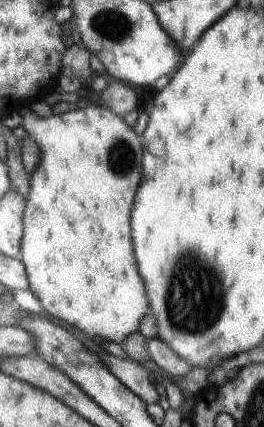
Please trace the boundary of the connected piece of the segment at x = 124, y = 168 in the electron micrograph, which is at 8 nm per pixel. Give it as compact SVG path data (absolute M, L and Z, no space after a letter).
M88 105L67 113L50 115L50 117L38 117L36 113L30 110L22 118L22 127L27 131L27 135L36 141L38 149L40 149L40 163L36 167L36 171L30 175L29 193L25 199L25 210L22 218L23 236L21 239L21 259L24 269L26 269L26 277L28 277L28 289L40 301L44 313L55 317L66 329L72 331L81 339L85 340L89 345L94 345L96 341L106 343L116 343L122 345L124 339L128 335L132 335L134 331L139 331L142 319L149 313L148 299L146 299L146 291L140 279L140 273L136 269L136 261L132 255L132 243L130 243L130 207L138 189L138 183L142 179L142 141L140 135L136 135L133 127L128 127L124 123L123 117L118 117L116 113L112 113L106 106Z

